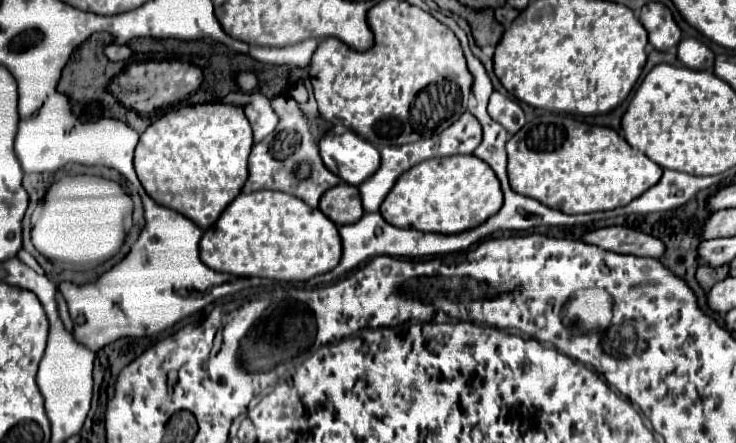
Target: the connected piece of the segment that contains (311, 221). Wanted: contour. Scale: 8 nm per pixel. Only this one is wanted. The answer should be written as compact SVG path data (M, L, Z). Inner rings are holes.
M258 190L240 194L218 218L218 222L204 232L200 240L200 258L216 272L230 272L234 276L260 276L280 282L304 282L338 266L342 258L342 242L338 226L330 222L318 208L306 206L300 198L286 192Z

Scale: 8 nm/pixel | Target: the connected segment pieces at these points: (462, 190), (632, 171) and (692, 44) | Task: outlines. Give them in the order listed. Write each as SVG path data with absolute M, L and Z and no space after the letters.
M476 156L424 160L398 178L380 206L386 222L398 228L456 234L480 226L502 206L502 190L494 170Z
M522 104L522 108L526 110L526 126L522 126L522 130L518 130L518 134L506 142L508 178L514 192L530 196L544 206L562 210L566 214L586 214L626 206L662 178L662 168L642 152L636 152L614 128L592 126L568 114L538 110L530 108L528 104Z
M684 38L678 44L678 60L692 70L712 70L714 52L696 38Z

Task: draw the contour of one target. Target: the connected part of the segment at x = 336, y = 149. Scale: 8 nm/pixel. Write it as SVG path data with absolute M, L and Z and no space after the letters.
M328 132L320 140L320 156L330 172L340 176L344 182L352 186L360 186L360 182L368 180L380 168L380 152L360 138L354 132L344 132L336 136Z

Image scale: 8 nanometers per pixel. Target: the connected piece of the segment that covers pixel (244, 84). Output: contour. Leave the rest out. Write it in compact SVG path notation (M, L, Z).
M246 71L236 74L236 82L242 92L249 94L256 88L258 79L253 72Z

